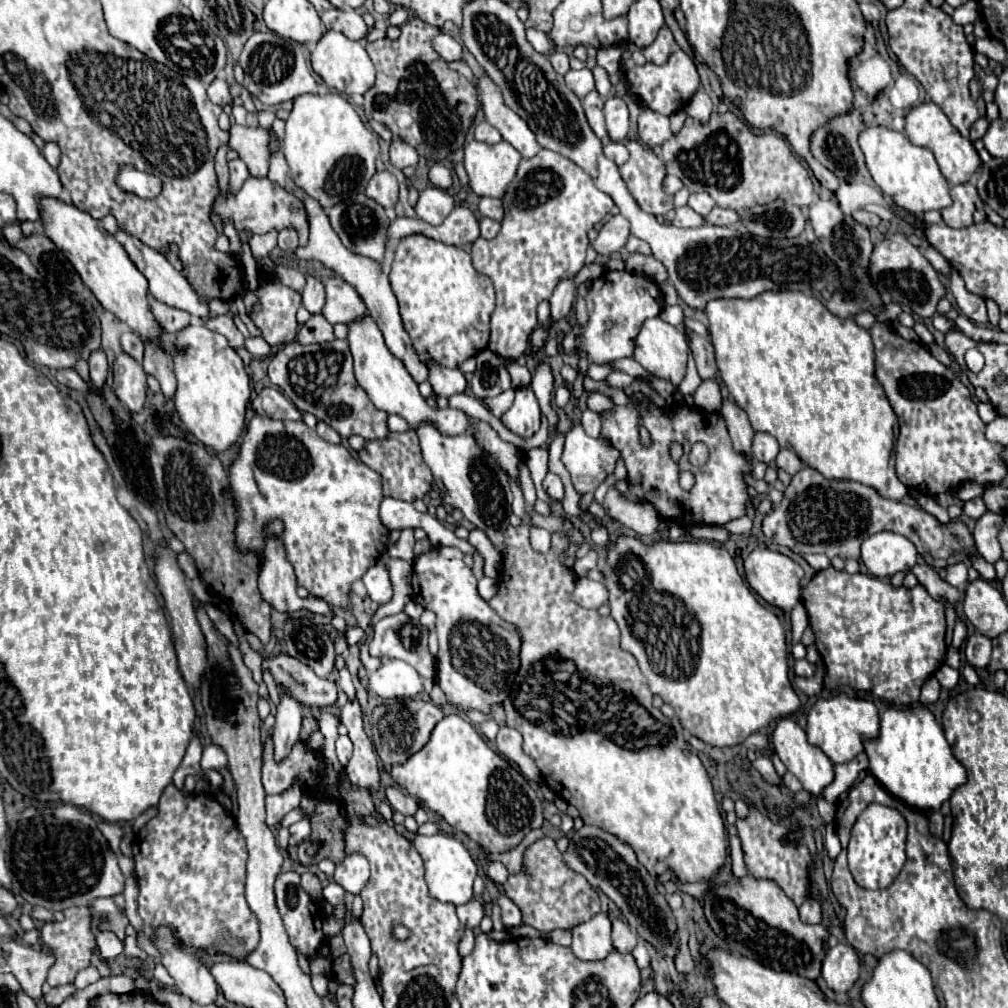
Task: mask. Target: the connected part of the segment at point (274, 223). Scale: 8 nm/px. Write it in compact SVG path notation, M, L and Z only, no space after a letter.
M267 176L265 178L247 178L237 194L227 194L227 198L219 196L213 204L213 212L217 212L223 222L231 218L235 222L237 230L249 230L253 234L267 234L271 230L285 230L291 228L299 236L299 246L307 246L309 240L309 220L307 220L307 210L301 198L297 198L293 192L285 190L283 186L271 182Z

